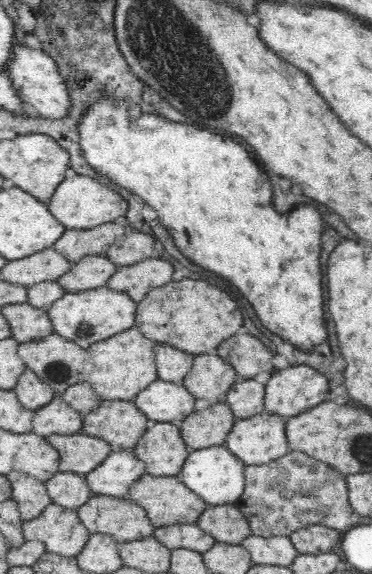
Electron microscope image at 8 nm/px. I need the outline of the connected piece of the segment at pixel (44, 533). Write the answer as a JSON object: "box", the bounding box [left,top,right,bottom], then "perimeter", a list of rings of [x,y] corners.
{"box":[21,502,90,558],"perimeter":[[[53,502],[35,519],[22,522],[21,533],[26,541],[43,542],[49,553],[72,558],[83,551],[90,534],[77,517],[76,510],[69,510]]]}

